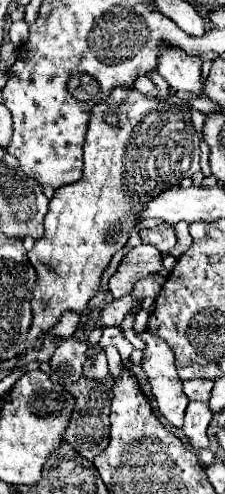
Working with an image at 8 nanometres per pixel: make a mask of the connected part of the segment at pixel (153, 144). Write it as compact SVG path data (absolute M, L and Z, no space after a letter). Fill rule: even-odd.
M120 88L112 90L108 104L96 104L92 108L92 118L84 144L84 176L78 182L66 184L54 192L54 198L50 200L48 206L48 214L44 218L46 228L44 238L36 240L34 248L28 252L28 258L38 274L32 298L34 320L28 334L30 342L34 342L48 328L58 324L62 312L66 310L82 312L88 300L98 294L98 290L102 288L100 286L102 274L108 268L112 256L126 246L130 230L138 224L136 210L140 210L140 206L144 206L148 198L160 194L160 190L168 190L168 186L180 184L184 178L190 178L198 170L200 170L200 140L192 126L190 112L180 112L178 106L172 104L168 104L168 110L162 110L162 102L148 100L138 90L120 90ZM108 108L118 110L116 126L108 126L104 122L104 112Z

